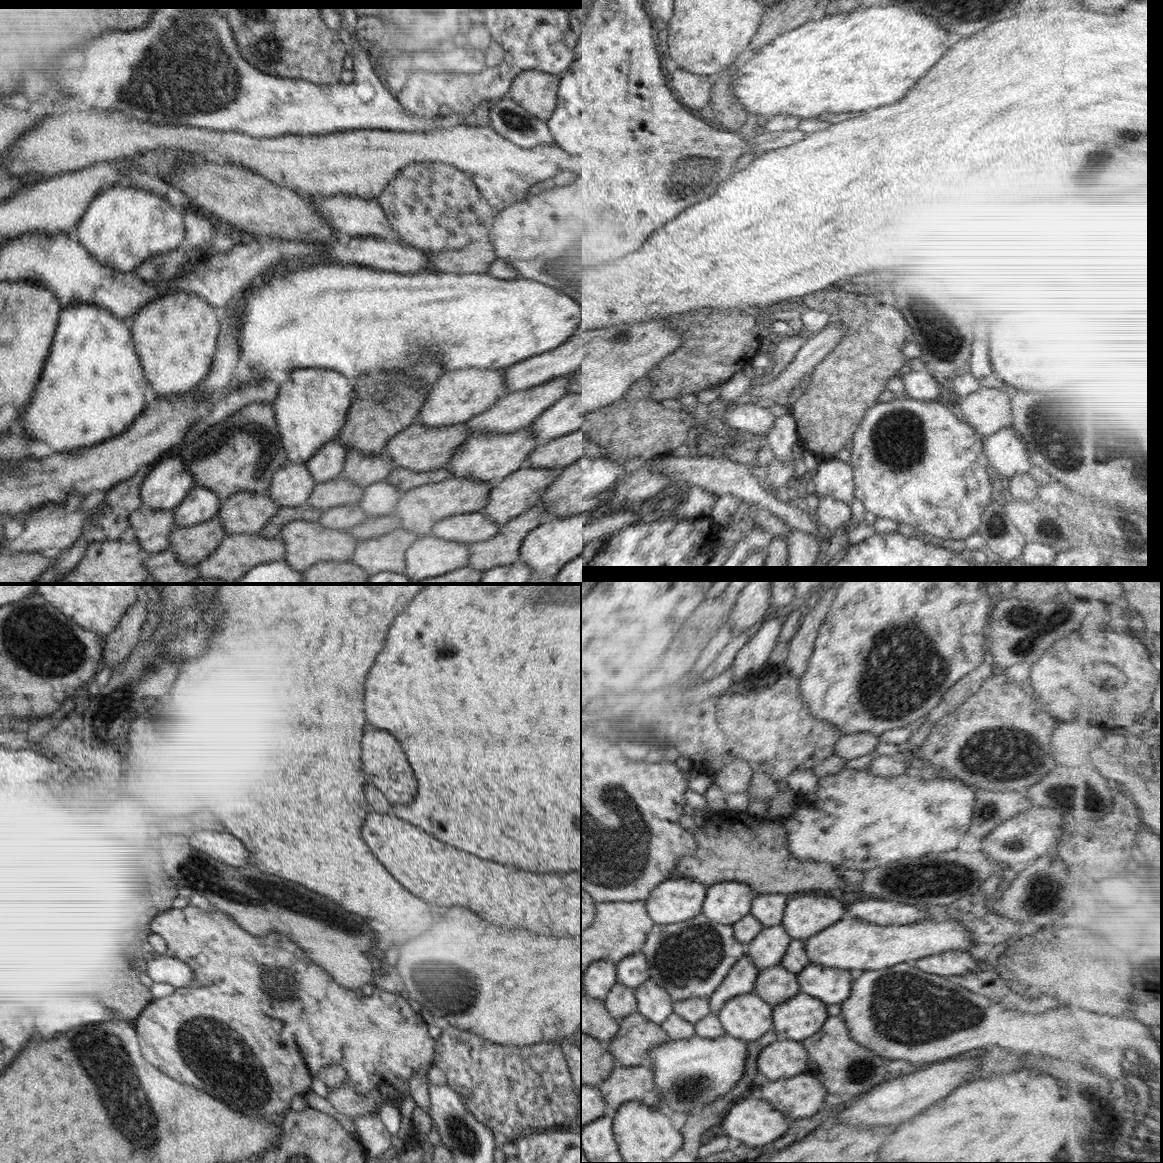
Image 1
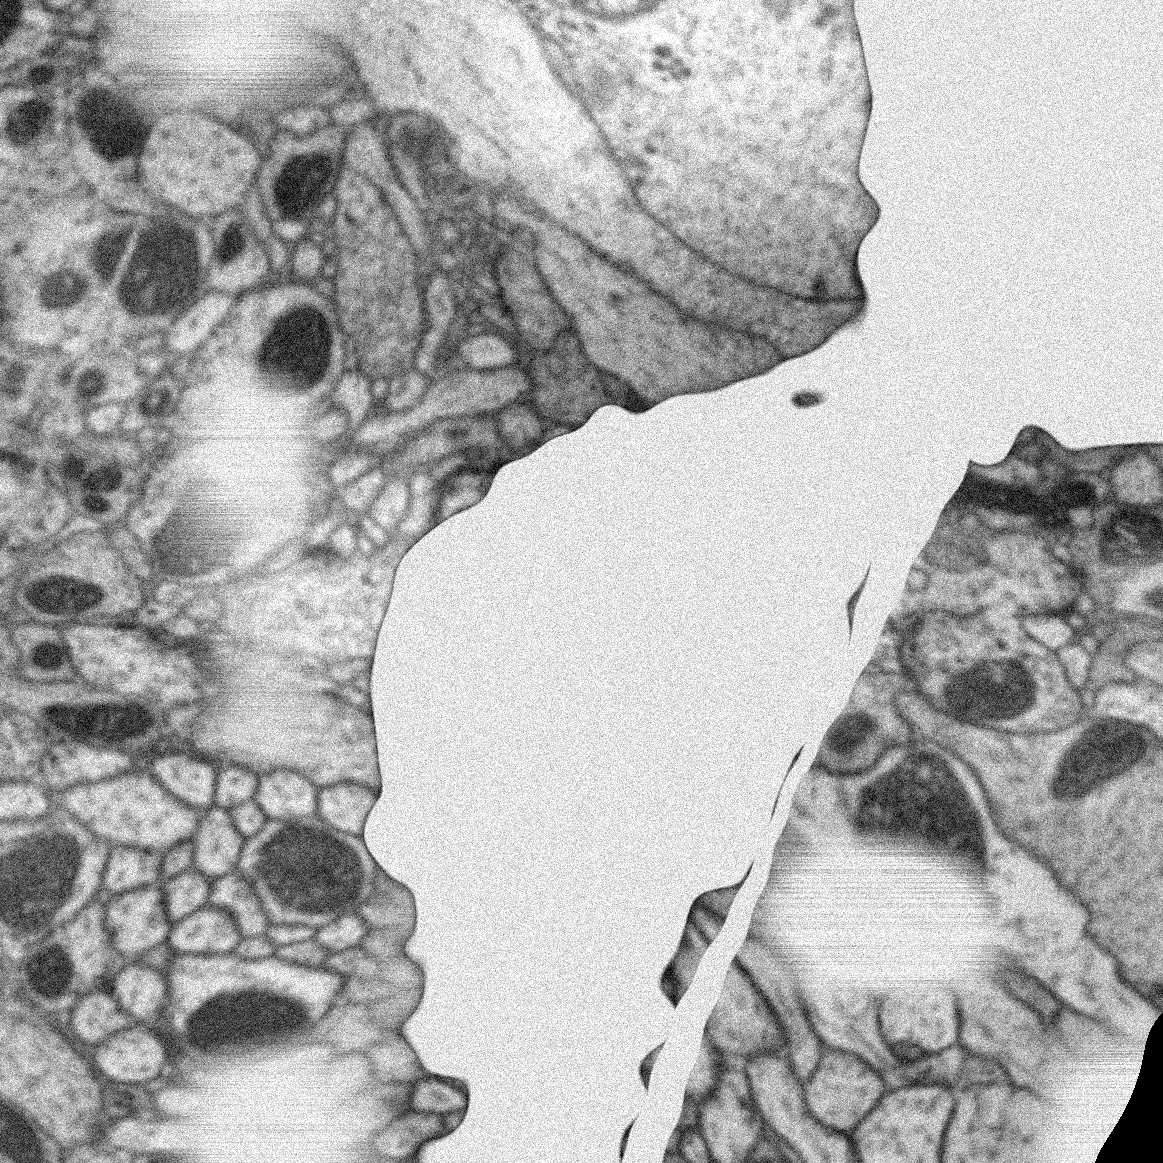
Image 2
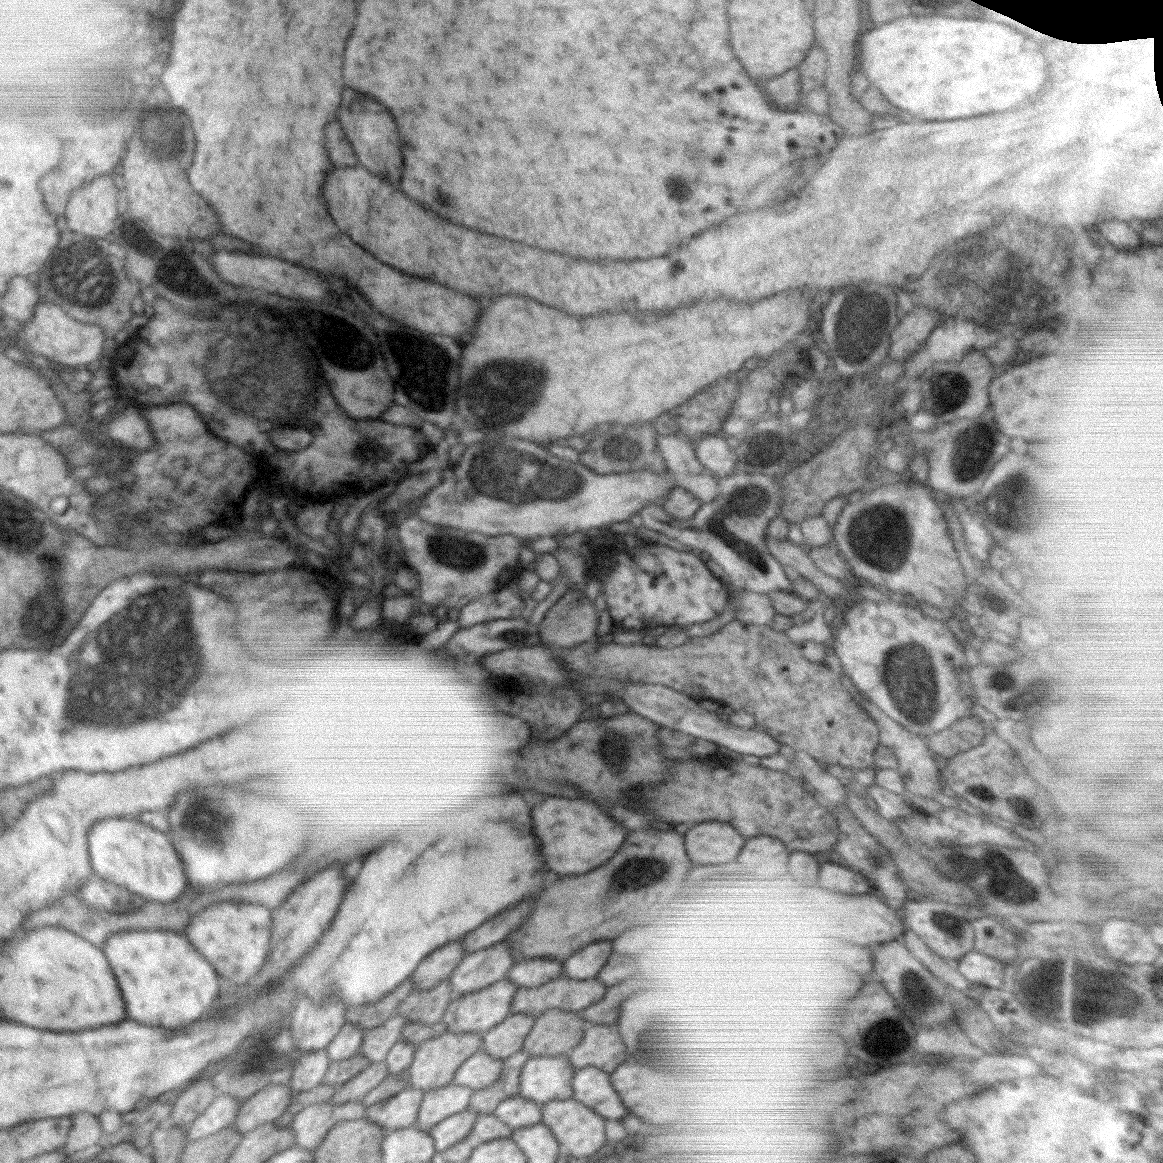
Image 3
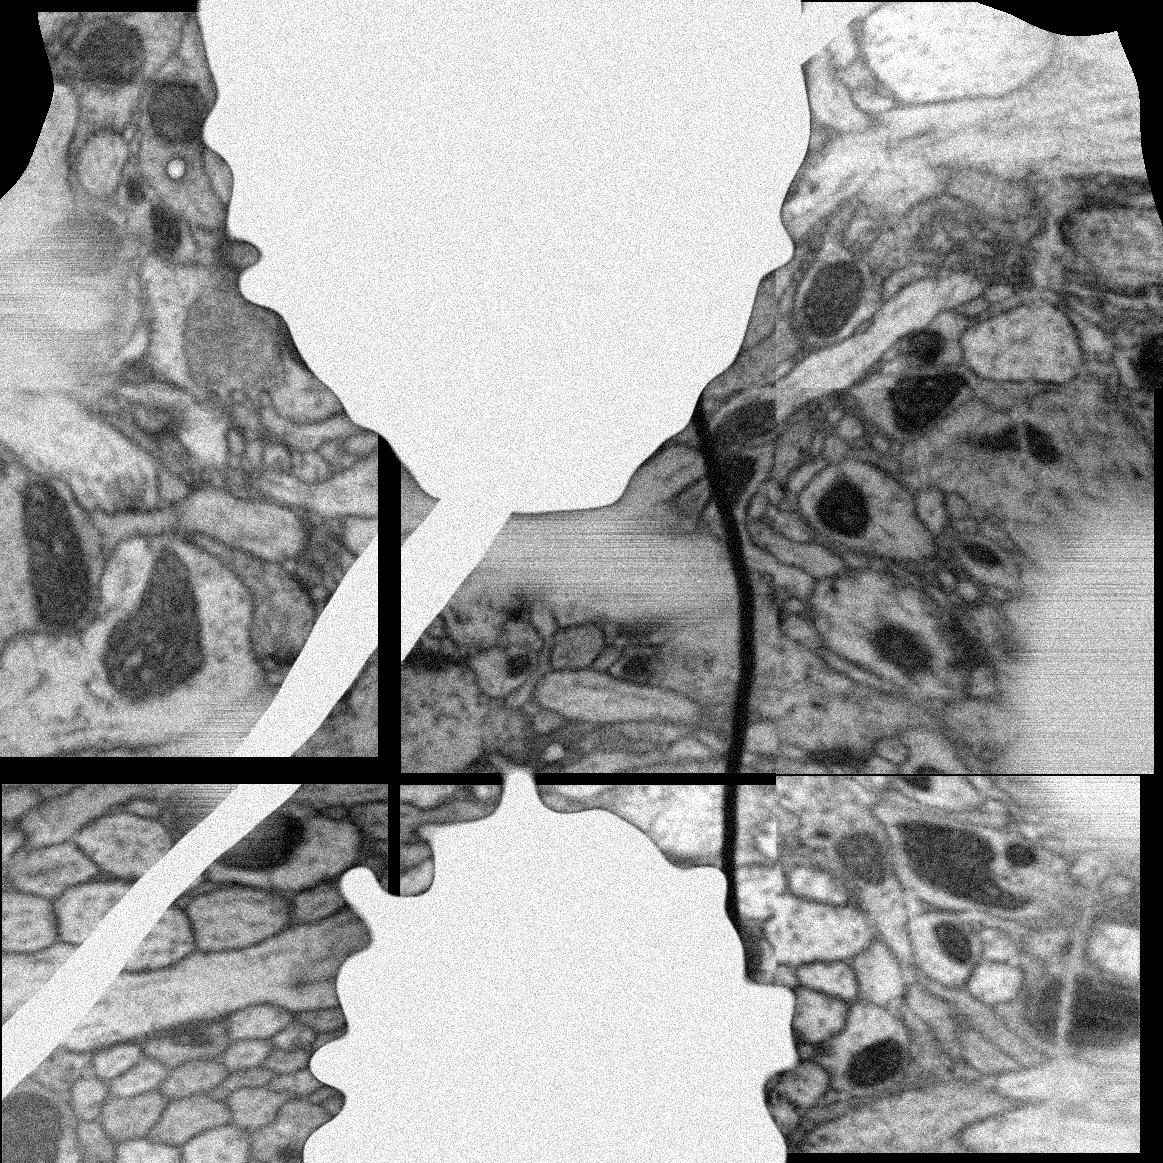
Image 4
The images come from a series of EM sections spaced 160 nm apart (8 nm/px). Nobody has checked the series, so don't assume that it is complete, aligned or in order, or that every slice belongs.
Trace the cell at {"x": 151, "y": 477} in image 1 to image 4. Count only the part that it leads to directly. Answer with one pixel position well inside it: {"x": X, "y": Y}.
{"x": 110, "y": 1062}

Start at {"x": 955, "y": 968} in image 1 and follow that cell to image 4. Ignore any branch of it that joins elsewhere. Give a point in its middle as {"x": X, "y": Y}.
{"x": 993, "y": 982}

